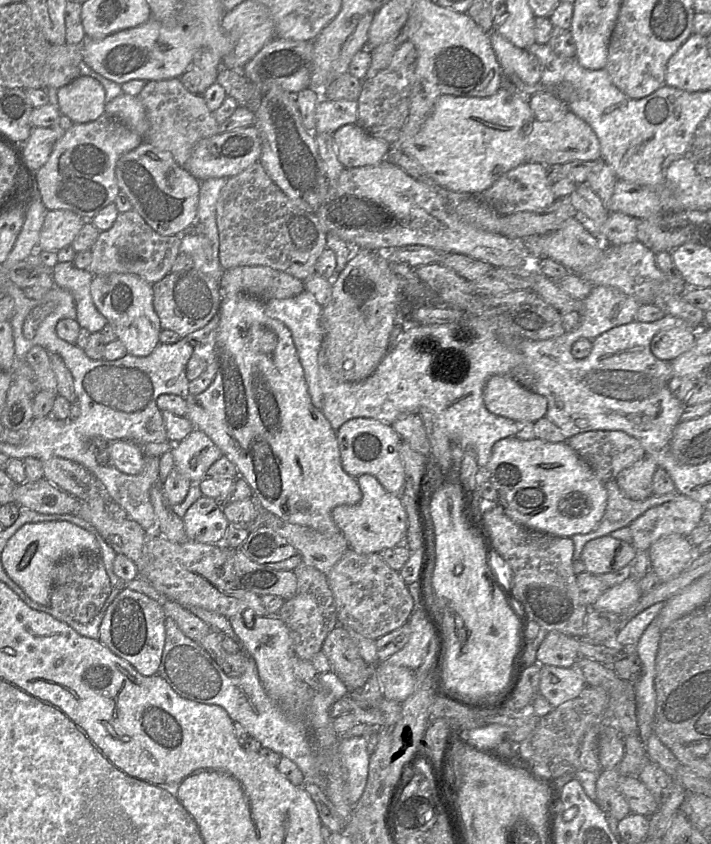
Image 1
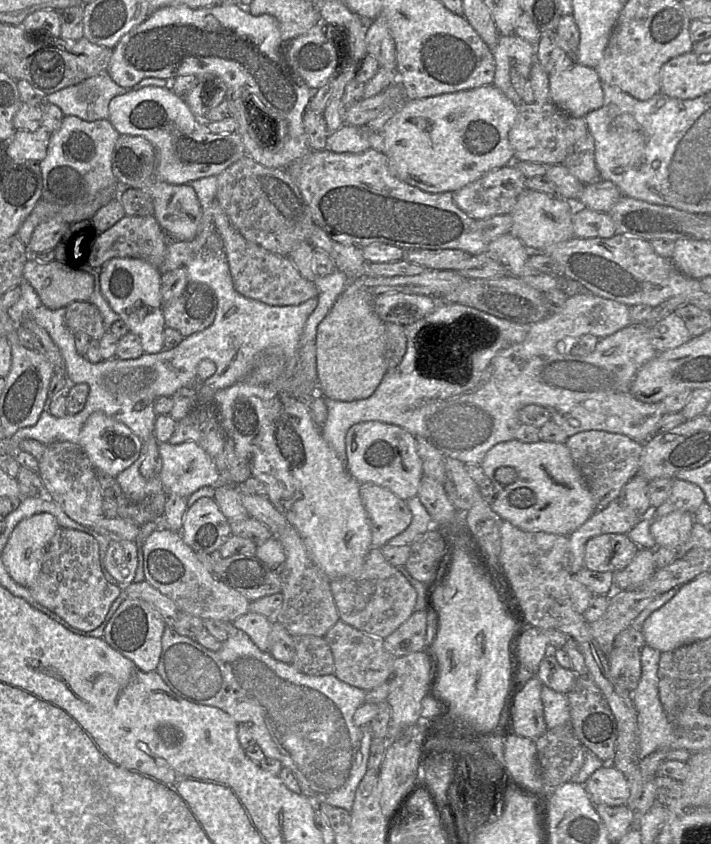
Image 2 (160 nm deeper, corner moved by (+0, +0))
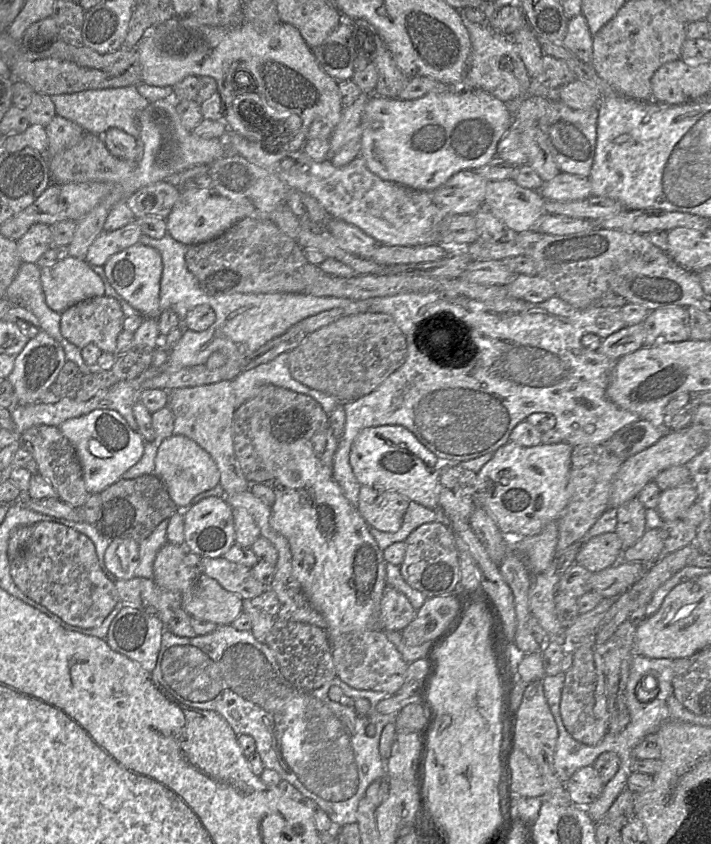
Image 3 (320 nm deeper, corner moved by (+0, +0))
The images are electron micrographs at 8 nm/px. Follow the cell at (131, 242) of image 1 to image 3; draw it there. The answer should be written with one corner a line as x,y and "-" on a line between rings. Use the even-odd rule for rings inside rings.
136,219
114,231
103,230
89,247
86,261
91,265
104,266
112,255
139,243
142,235

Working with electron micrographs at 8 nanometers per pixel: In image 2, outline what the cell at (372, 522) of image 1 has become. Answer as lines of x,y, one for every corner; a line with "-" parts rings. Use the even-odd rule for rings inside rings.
361,483
360,497
370,521
373,547
381,548
410,525
412,513
406,501
389,489

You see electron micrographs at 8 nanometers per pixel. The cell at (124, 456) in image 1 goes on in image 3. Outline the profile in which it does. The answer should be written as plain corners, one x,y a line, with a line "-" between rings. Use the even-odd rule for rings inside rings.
95,409
92,412
68,419
59,427
61,433
73,444
78,454
85,488
88,493
101,493
111,484
122,479
123,473
142,457
145,441
115,410

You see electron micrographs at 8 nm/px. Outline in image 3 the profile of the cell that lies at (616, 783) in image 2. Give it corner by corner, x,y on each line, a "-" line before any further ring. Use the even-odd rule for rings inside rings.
586,766
578,769
565,786
572,802
589,805
600,796
605,785
594,767

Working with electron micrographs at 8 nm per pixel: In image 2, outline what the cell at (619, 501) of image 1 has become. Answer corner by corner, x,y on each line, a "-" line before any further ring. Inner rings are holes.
618,500
611,501
602,510
596,510
568,536
569,572
576,574
584,567
585,544
591,537
606,533
627,534
640,520
625,511

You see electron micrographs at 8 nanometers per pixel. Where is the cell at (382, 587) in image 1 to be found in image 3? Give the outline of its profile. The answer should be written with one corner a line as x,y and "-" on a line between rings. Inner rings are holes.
386,586
380,608
380,629
382,631
402,631
415,618
416,610
407,597
396,589

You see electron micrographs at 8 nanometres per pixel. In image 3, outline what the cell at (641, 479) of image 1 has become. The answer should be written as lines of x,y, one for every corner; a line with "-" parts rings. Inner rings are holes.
638,497
632,498
617,508
615,533
620,538
624,550
634,545
643,536
646,527
646,508

